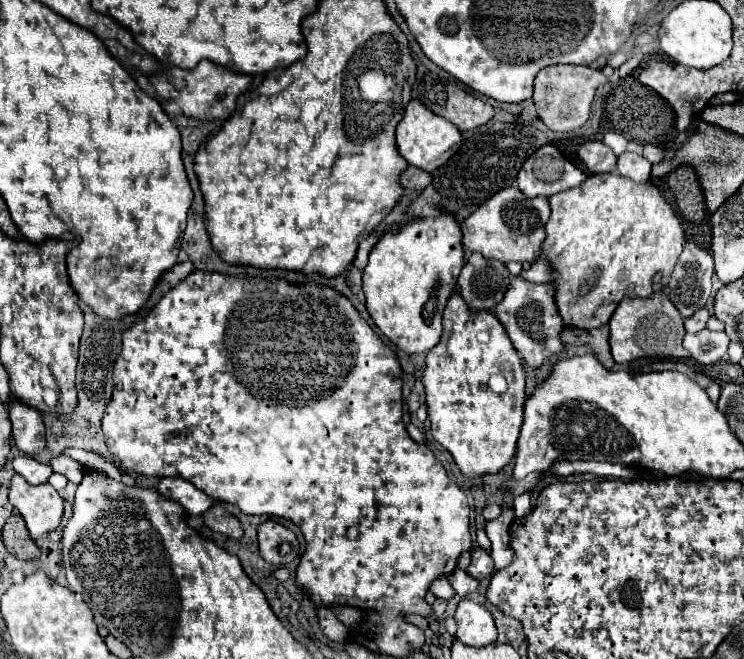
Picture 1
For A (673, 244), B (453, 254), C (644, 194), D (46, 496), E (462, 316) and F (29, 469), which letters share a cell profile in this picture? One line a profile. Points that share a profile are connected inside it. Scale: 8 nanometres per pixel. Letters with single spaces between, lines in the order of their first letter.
A C
B
D
E
F

